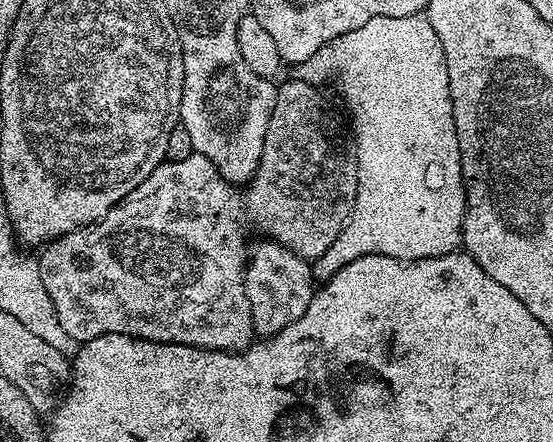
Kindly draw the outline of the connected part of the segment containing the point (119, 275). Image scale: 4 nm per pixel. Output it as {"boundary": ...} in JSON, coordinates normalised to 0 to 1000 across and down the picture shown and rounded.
{"boundary":[[[519,181],[514,190],[503,192],[497,213],[497,238],[494,240],[494,258],[486,267],[486,294],[479,294],[479,330],[476,333],[476,355],[468,369],[468,382],[461,387],[461,400],[450,410],[445,423],[438,425],[423,416],[416,416],[405,398],[392,385],[392,376],[385,376],[385,367],[378,367],[378,357],[371,357],[362,344],[347,344],[342,357],[327,357],[325,362],[302,362],[280,378],[277,394],[269,394],[269,403],[262,403],[262,412],[255,412],[255,421],[248,421],[248,430],[241,430],[226,450],[212,466],[204,466],[195,480],[186,486],[184,498],[177,507],[163,507],[152,516],[132,520],[125,529],[103,536],[101,543],[90,543],[85,552],[76,554],[72,579],[67,579],[67,595],[71,600],[71,618],[74,620],[74,638],[81,638],[81,656],[89,665],[89,674],[96,674],[96,701],[103,701],[103,719],[110,726],[110,738],[125,756],[125,765],[132,765],[137,774],[154,769],[166,769],[183,756],[226,756],[230,760],[246,760],[257,769],[275,769],[275,774],[298,774],[300,778],[333,778],[335,783],[349,783],[351,787],[376,787],[378,792],[400,792],[401,796],[438,796],[454,785],[458,771],[463,767],[465,753],[458,738],[458,719],[454,717],[454,686],[447,672],[443,656],[443,624],[447,620],[447,590],[450,586],[450,550],[447,541],[452,538],[459,525],[470,525],[470,536],[485,543],[499,543],[508,557],[515,557],[523,566],[530,566],[530,575],[537,575],[542,584],[557,593],[568,593],[580,575],[588,575],[588,566],[595,566],[595,557],[602,557],[602,548],[609,538],[609,529],[617,529],[617,520],[626,511],[635,480],[642,473],[642,450],[646,448],[646,357],[642,355],[642,337],[620,310],[620,290],[613,283],[613,271],[606,265],[602,247],[591,238],[591,226],[561,190],[555,181]]]}

